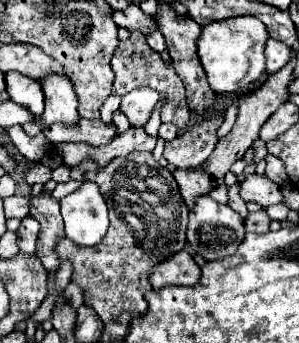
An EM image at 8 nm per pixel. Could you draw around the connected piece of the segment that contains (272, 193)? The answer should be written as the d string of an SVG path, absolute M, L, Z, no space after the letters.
M265 174L247 176L241 182L241 198L245 202L257 202L263 208L283 202L281 188L273 180L269 180Z

